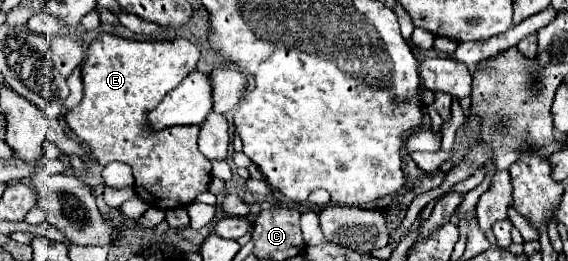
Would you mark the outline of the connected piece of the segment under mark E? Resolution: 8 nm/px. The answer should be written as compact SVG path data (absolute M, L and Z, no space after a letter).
M102 32L86 50L82 70L82 84L84 84L84 98L78 106L74 106L66 114L68 126L74 130L74 134L90 146L90 152L94 158L106 166L112 160L122 160L132 166L134 172L134 188L136 194L150 206L156 208L178 208L188 206L194 202L194 198L208 190L210 184L210 160L198 152L198 126L176 126L166 128L162 132L146 132L146 116L148 112L158 106L158 102L174 90L194 68L200 58L200 50L188 42L186 38L176 40L128 40L128 38L116 38L114 34Z

